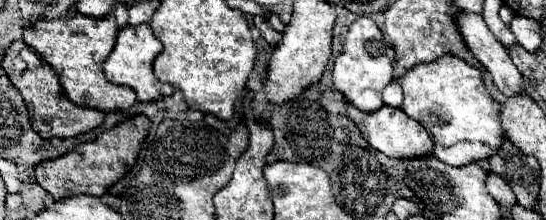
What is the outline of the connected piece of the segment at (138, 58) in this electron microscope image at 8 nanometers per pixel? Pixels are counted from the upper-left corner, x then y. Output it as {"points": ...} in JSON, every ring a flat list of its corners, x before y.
{"points":[[143,23,143,25,127,25,127,27,119,29,115,49,111,51,111,55,103,63,105,77,111,83,115,83,115,85,127,85,127,87,135,89,139,101,157,101,157,99,163,99,163,97,167,97,167,95,173,93,173,87,169,83,159,81,153,75,153,61,155,61,155,57,161,51,163,51,163,45,161,45,159,39,153,37,153,31,151,31,149,23]]}

